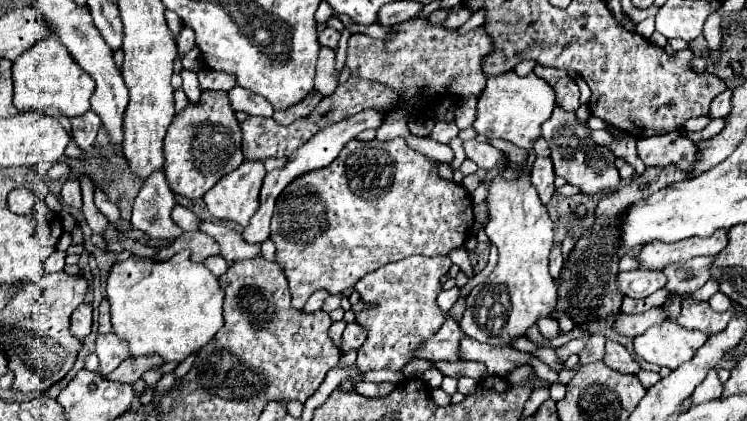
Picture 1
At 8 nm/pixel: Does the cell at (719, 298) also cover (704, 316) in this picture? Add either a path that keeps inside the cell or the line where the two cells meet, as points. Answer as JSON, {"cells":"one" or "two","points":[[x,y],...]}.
{"cells":"two","points":[[708,302],[709,306],[711,306],[711,308],[713,310],[716,310],[717,312],[726,312],[728,309],[731,309],[732,307]]}

